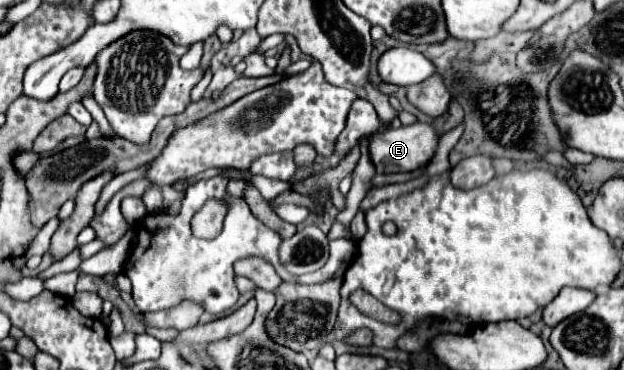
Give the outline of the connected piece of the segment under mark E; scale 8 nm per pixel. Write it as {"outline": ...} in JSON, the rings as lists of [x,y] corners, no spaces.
{"outline":[[[417,121],[413,125],[399,127],[399,129],[389,127],[387,131],[373,135],[369,153],[371,153],[371,161],[377,167],[377,173],[409,173],[427,165],[433,159],[437,145],[439,145],[439,133],[435,131],[435,127],[431,123]]]}

